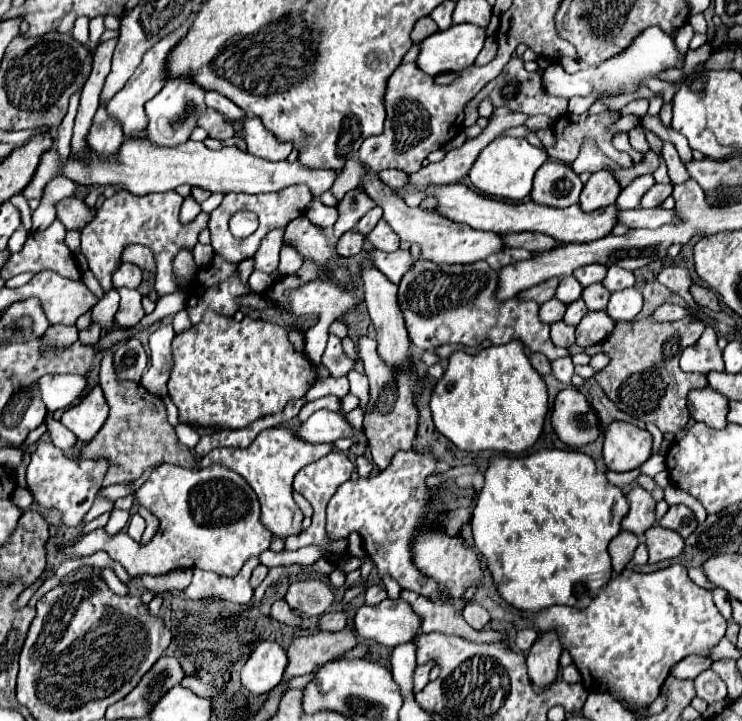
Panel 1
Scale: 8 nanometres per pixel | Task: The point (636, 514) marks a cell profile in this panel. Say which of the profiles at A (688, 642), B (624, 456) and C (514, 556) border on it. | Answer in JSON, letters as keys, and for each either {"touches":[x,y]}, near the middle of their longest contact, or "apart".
{"A":"apart","B":"apart","C":{"touches":[626,512]}}

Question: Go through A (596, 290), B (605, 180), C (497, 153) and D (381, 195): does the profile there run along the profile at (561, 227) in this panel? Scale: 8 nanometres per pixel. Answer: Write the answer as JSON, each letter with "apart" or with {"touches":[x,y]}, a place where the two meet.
{"A":"apart","B":{"touches":[594,210]},"C":{"touches":[502,199]},"D":{"touches":[465,224]}}

